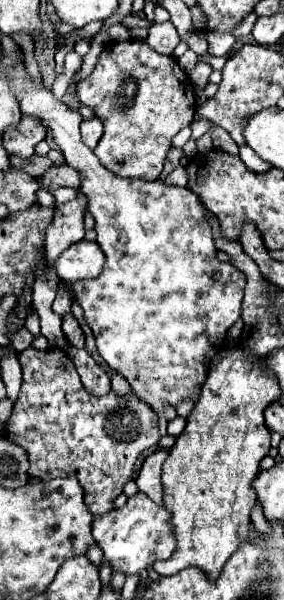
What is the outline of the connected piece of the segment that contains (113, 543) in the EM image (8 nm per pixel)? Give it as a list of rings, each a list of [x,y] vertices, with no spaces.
[[[141,491],[127,499],[121,509],[113,509],[93,521],[93,539],[103,549],[105,561],[113,571],[125,575],[139,575],[139,571],[149,569],[157,559],[169,559],[175,549],[175,541],[169,533],[169,513],[157,507]]]

